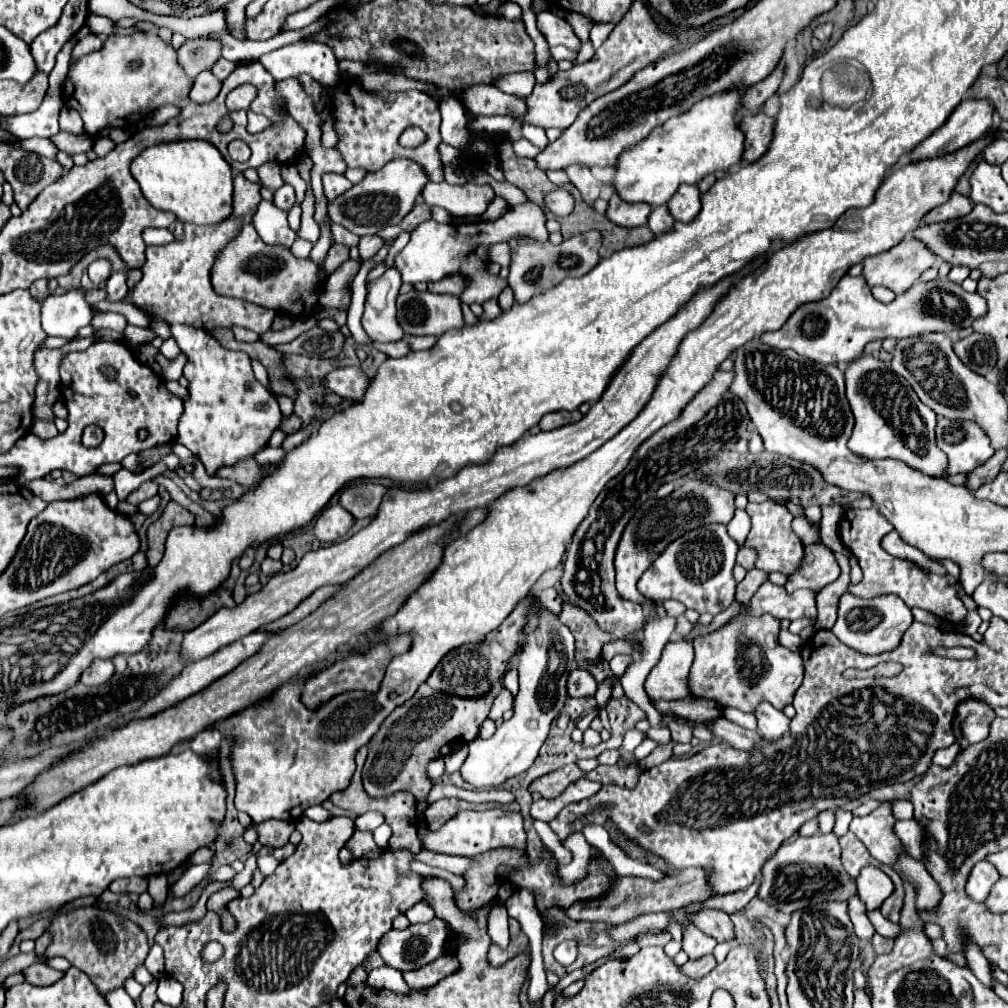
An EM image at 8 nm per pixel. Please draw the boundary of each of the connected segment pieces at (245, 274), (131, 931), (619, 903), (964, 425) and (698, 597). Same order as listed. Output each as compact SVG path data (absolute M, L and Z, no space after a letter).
M244 225L236 237L216 255L212 271L212 287L218 295L244 299L256 305L264 305L286 313L290 317L302 317L314 313L320 293L318 269L312 265L312 259L296 259L290 249L264 245L252 225Z
M76 907L64 915L58 915L50 921L46 933L52 935L52 943L48 945L44 957L64 957L70 961L70 965L80 971L84 971L100 995L106 995L114 989L124 987L128 977L134 977L136 967L140 967L146 961L148 955L148 941L146 933L132 923L130 919L116 915L106 909L94 907Z
M684 869L680 871L680 875L676 875L676 879L664 877L662 881L622 877L614 883L614 889L606 897L598 901L574 903L570 909L566 909L566 917L576 919L576 921L606 921L606 923L620 925L642 913L670 911L670 909L678 909L694 901L704 901L704 873L700 873L700 869Z
M938 419L936 445L948 457L948 475L970 473L994 455L988 435L972 421Z
M724 525L698 527L668 545L668 551L664 551L642 575L638 589L652 601L676 599L698 613L716 615L734 601L736 581L732 577L732 567L736 553L738 545L732 541L732 537L728 537Z

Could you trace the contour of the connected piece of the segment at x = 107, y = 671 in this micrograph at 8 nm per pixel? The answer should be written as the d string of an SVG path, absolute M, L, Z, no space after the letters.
M96 659L92 661L92 665L82 673L80 681L84 685L100 685L104 681L108 681L108 677L114 673L114 665L112 661L102 661L102 659Z

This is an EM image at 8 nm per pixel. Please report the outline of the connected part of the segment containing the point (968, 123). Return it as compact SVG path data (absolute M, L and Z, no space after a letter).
M964 99L948 121L936 129L928 139L924 139L912 153L908 153L910 161L922 161L928 157L942 157L970 145L986 135L986 131L994 123L994 109L988 101L968 101Z

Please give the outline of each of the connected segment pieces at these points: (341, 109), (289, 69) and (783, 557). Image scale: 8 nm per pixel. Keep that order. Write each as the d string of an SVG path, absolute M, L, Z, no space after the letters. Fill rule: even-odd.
M350 75L342 77L346 79L340 81L340 85L334 89L334 117L336 117L336 131L340 133L340 143L338 149L348 163L348 167L364 167L368 171L378 171L392 159L410 159L416 161L426 177L430 181L444 181L442 175L442 163L438 155L438 143L440 143L440 107L432 97L428 97L422 91L404 91L404 93L392 93L392 95L376 95L376 93L366 93L352 81ZM410 127L422 127L426 131L428 141L422 143L416 149L404 149L398 145L400 133Z
M300 41L266 53L258 61L276 81L306 73L324 87L324 93L330 93L338 83L338 63L332 63L332 53L328 53L326 43Z
M772 501L748 503L746 513L750 515L750 521L752 521L752 529L748 533L746 547L754 549L758 553L754 567L762 569L766 573L778 571L778 573L782 573L786 577L794 575L800 569L800 565L802 565L804 545L798 539L798 535L792 531L792 519L794 519L792 513L786 507L780 507L780 505L772 503Z

